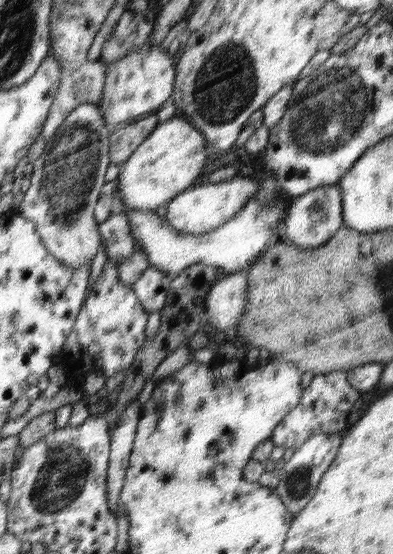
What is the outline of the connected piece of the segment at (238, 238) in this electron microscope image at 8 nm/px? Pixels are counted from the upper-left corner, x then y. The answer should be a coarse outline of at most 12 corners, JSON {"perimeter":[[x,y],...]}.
{"perimeter":[[256,196],[219,228],[176,231],[124,211],[148,265],[172,280],[196,263],[246,270],[281,238],[282,199]]}

